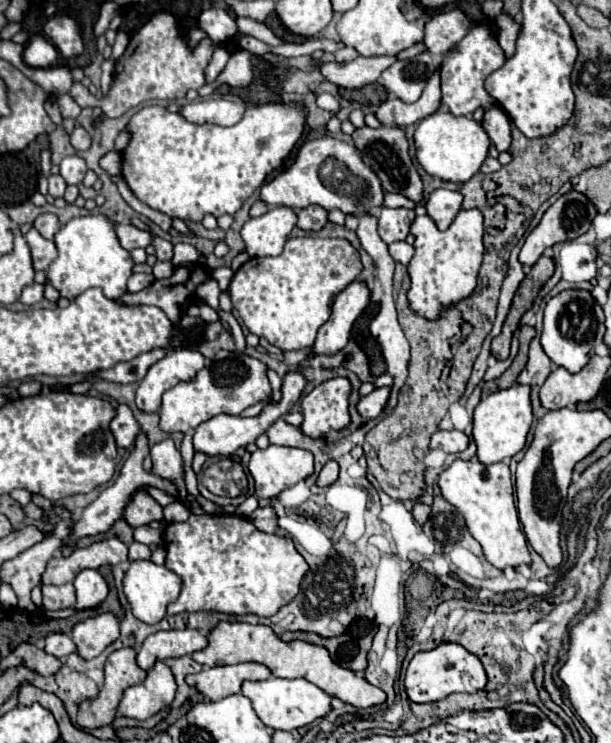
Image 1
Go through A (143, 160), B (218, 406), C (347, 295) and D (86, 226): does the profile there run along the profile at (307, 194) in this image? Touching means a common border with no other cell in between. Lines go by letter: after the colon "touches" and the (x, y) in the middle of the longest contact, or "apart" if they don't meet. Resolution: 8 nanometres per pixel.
A: touches (274, 173)
B: apart
C: apart
D: apart

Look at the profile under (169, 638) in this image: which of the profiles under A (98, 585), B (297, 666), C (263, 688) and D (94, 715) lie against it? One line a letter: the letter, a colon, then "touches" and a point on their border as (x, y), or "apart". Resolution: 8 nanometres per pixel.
A: apart
B: touches (203, 647)
C: apart
D: touches (138, 664)

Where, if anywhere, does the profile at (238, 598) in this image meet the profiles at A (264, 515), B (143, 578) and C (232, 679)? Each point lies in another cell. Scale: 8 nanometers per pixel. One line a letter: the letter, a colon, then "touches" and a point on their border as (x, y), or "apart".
A: touches (260, 529)
B: touches (180, 586)
C: apart

